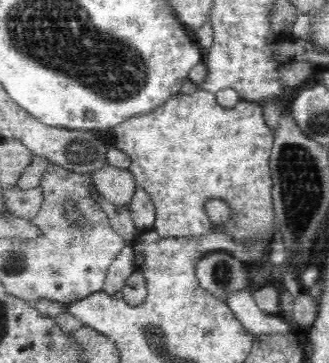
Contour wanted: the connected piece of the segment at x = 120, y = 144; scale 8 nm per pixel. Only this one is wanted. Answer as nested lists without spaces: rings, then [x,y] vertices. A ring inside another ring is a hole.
[[[198,87],[197,90],[194,91],[192,94],[182,94],[178,93],[175,96],[172,96],[170,100],[167,101],[166,104],[162,105],[162,107],[158,107],[158,109],[152,111],[152,113],[148,113],[148,115],[142,115],[140,117],[132,117],[132,119],[128,119],[128,121],[112,128],[112,133],[94,133],[102,143],[106,143],[109,148],[118,148],[122,150],[130,159],[134,159],[132,161],[132,165],[128,168],[135,177],[136,187],[138,187],[138,190],[142,190],[142,192],[146,192],[148,194],[149,199],[152,200],[152,204],[155,205],[155,222],[154,222],[154,229],[160,234],[160,236],[164,237],[164,239],[170,239],[170,238],[186,238],[186,237],[202,237],[202,233],[208,233],[210,229],[212,229],[212,224],[216,224],[216,222],[212,222],[211,218],[208,217],[206,205],[211,199],[219,199],[224,200],[224,203],[228,204],[229,207],[229,216],[227,218],[230,218],[230,223],[226,225],[226,229],[228,229],[228,233],[232,233],[232,237],[236,237],[236,239],[242,239],[242,241],[252,241],[258,233],[262,233],[262,231],[272,231],[274,229],[274,208],[273,208],[273,199],[272,199],[272,189],[273,189],[273,181],[271,178],[271,171],[269,168],[269,159],[271,156],[271,149],[273,148],[273,141],[275,140],[275,132],[274,128],[272,126],[268,126],[268,121],[263,116],[263,107],[258,104],[258,102],[249,102],[248,100],[240,100],[234,107],[231,107],[230,109],[224,108],[218,104],[217,100],[215,99],[215,94],[212,92],[205,91],[205,89],[202,89],[201,87]]]

